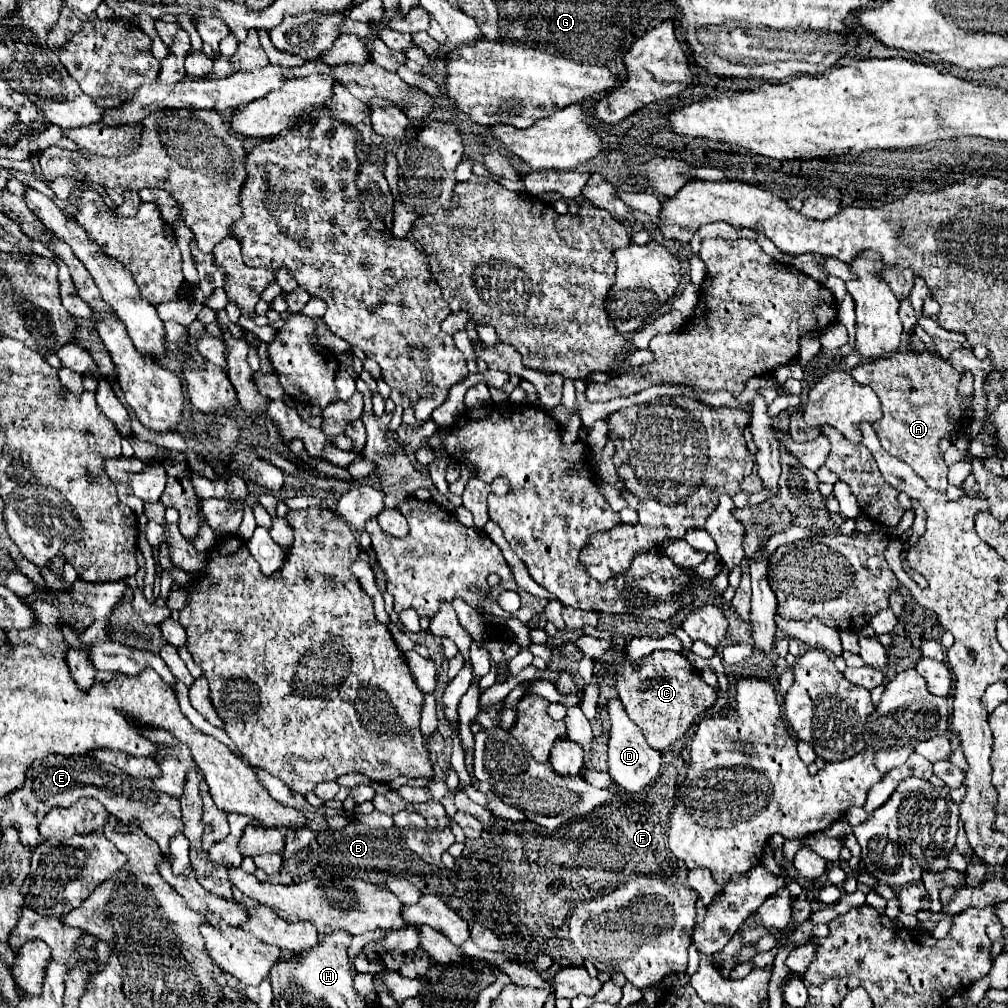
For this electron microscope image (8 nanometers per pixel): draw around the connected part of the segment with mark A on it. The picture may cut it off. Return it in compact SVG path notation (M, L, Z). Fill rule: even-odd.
M908 349L898 351L888 359L882 357L856 365L850 375L858 383L868 385L882 403L884 417L874 423L882 447L890 455L908 463L930 489L944 491L948 487L948 467L938 453L938 443L944 435L960 431L974 417L974 395L966 399L966 407L962 407L962 397L958 395L962 375L940 357L932 357L930 353L912 355Z

